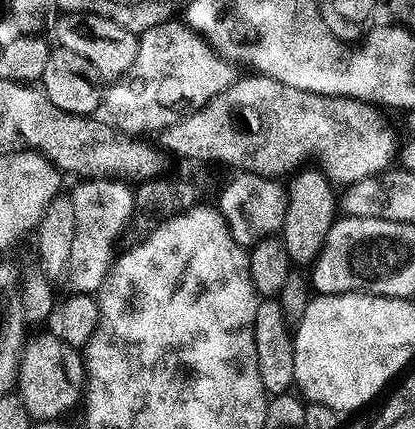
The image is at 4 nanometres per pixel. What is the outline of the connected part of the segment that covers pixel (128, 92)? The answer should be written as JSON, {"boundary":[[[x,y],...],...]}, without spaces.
{"boundary":[[[167,20],[140,34],[131,72],[104,90],[104,116],[114,129],[126,135],[156,134],[224,93],[235,80],[232,71],[230,62],[220,57],[184,20]]]}

